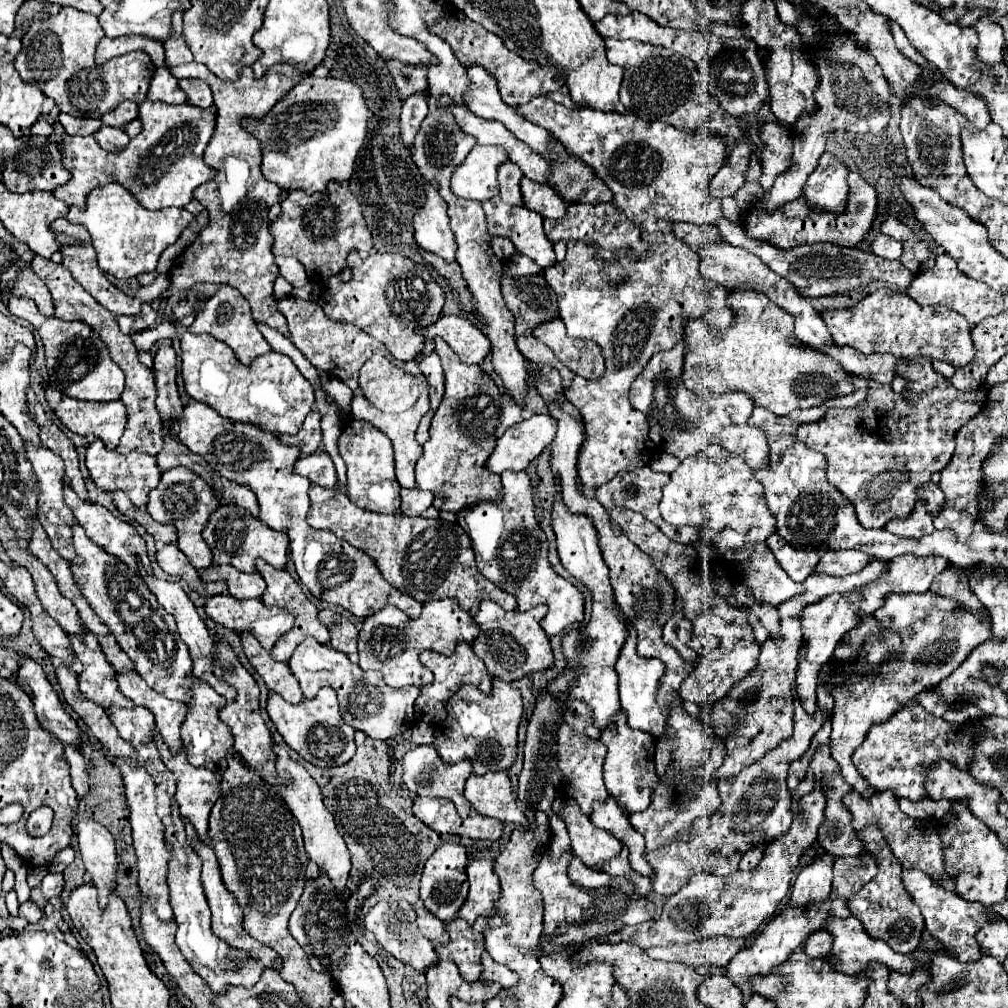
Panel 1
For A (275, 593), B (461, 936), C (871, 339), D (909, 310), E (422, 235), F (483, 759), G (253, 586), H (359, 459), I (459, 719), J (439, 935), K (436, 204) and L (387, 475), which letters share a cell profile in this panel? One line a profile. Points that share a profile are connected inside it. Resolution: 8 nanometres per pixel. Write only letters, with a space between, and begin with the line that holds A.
A
B
C D
E K
F I
G
H L
J

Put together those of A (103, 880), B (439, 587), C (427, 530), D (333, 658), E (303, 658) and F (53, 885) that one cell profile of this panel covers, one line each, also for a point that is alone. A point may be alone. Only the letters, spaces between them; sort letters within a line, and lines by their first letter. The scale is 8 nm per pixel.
A
B C
D E
F

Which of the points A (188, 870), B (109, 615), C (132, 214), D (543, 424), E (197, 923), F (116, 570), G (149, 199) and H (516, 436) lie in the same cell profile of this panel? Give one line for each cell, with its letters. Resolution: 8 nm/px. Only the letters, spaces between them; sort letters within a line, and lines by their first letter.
A E
B F
C
D H
G

